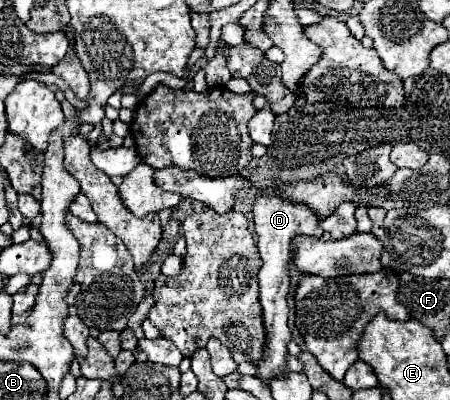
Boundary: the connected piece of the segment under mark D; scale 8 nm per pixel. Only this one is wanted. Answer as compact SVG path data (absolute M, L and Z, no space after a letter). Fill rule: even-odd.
M258 194L254 202L254 230L258 234L258 250L262 258L262 268L258 272L260 280L260 304L264 310L264 326L266 326L266 350L264 360L258 362L258 378L266 384L270 384L270 378L276 378L278 374L286 374L286 344L292 338L288 328L288 290L290 290L290 276L288 276L288 264L292 262L290 242L296 234L306 234L320 238L324 230L320 228L322 216L318 216L314 210L310 210L306 204L284 200L278 194Z

